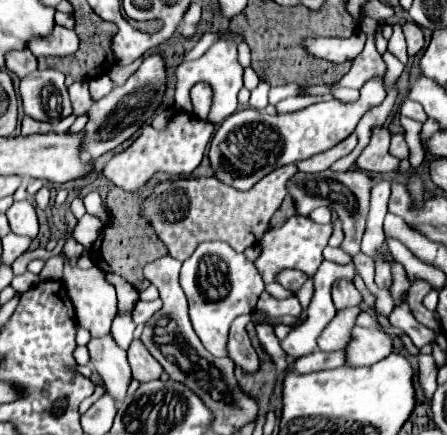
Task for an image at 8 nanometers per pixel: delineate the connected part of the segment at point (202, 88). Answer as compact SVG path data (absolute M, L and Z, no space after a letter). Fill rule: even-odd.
M197 84L193 90L191 90L191 100L193 100L193 114L203 120L203 122L209 122L207 120L207 114L209 114L209 108L211 108L211 86L207 84Z

